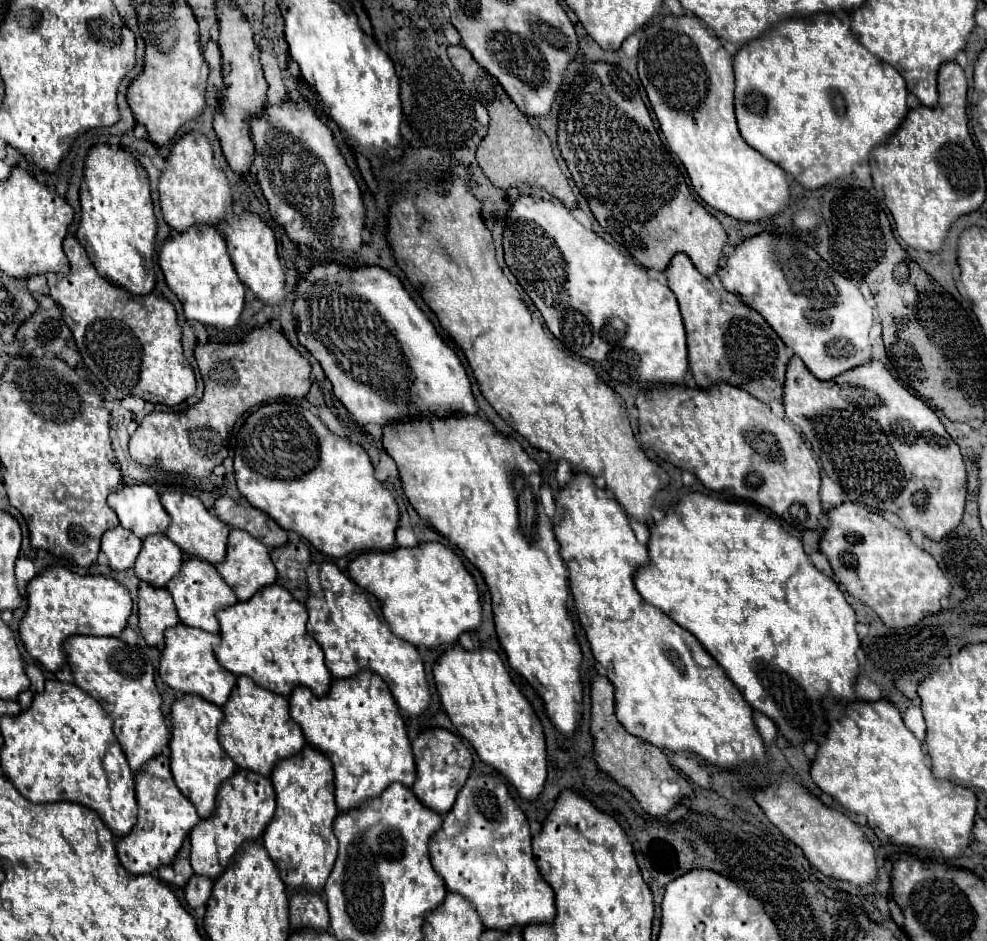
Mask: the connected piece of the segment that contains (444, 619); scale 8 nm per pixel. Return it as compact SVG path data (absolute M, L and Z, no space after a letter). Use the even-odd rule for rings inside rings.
M430 541L390 551L364 551L348 565L348 575L382 603L388 627L416 647L450 647L460 633L476 629L482 621L474 577L462 559L442 543Z

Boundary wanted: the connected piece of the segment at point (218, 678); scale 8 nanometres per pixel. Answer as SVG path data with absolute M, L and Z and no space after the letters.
M182 623L168 627L166 639L164 639L164 649L162 649L162 655L160 655L158 673L160 673L162 681L168 683L174 691L198 693L200 697L222 707L230 697L230 691L236 683L236 675L226 671L216 661L212 639L214 639L212 633L206 633L206 631L196 629L196 627L186 627Z

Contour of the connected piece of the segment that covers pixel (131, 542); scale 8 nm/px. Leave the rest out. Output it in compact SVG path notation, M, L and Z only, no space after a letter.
M122 525L106 531L102 537L102 551L108 555L110 567L116 571L126 571L134 567L140 547L142 539L138 539L132 531L126 531Z

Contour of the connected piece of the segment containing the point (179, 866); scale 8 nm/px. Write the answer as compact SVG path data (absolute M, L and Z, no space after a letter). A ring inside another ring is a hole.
M186 839L184 841L184 845L182 845L182 849L178 851L178 855L176 855L176 859L172 861L172 871L174 871L174 877L172 877L172 885L176 885L176 887L184 887L186 885L186 881L192 877L192 867L190 867L190 841Z

